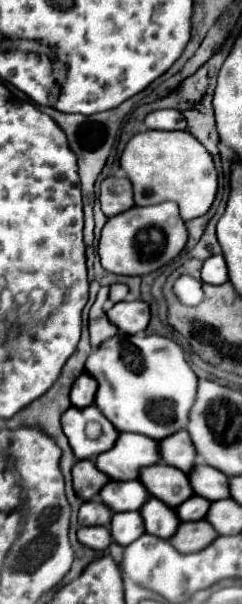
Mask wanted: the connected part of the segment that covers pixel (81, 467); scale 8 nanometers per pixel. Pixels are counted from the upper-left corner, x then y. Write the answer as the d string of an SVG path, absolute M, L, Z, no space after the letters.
M79 460L73 466L73 488L81 500L95 498L107 482L107 474L103 474L91 460Z

